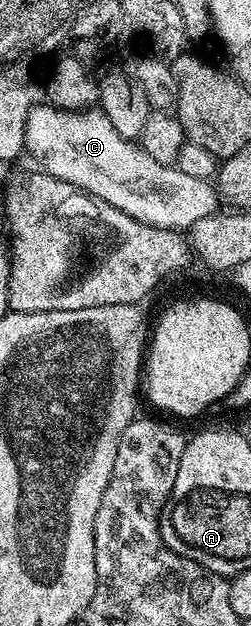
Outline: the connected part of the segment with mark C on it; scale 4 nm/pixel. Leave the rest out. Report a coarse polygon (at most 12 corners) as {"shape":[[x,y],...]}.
{"shape":[[39,105],[41,170],[159,231],[219,210],[215,184],[152,161],[100,109]]}

